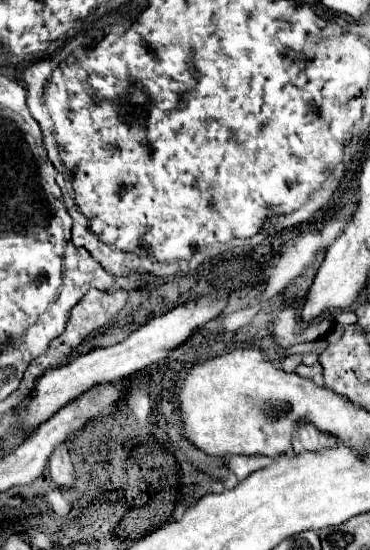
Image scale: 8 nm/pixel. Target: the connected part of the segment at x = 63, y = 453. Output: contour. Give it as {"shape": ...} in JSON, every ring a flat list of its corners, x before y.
{"shape":[[61,443,49,457,49,471,51,471,51,479,61,485,61,487,71,487,75,471,71,465,71,457,69,451,65,447,65,443]]}

